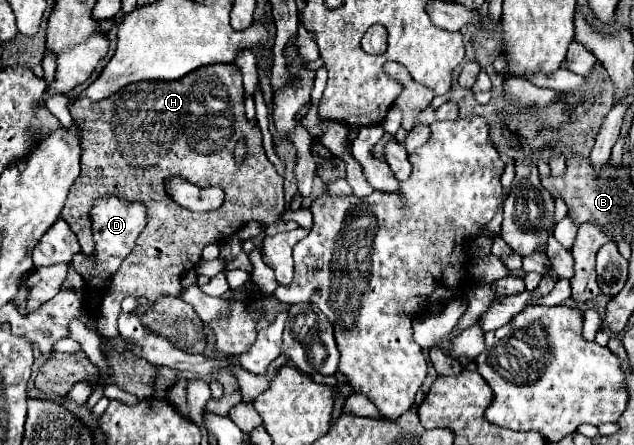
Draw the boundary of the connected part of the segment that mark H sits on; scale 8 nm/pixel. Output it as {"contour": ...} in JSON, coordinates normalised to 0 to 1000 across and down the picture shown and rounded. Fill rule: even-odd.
{"contour":[[[330,146],[330,151],[317,151],[317,155],[311,155],[311,160],[292,169],[292,173],[285,173],[285,178],[279,178],[279,182],[216,182],[216,187],[197,191],[191,204],[185,204],[181,213],[175,213],[175,218],[169,218],[169,222],[162,222],[162,227],[156,227],[156,231],[147,231],[147,245],[156,245],[156,267],[121,267],[121,272],[131,272],[128,393],[118,402],[112,429],[109,429],[109,443],[106,443],[106,452],[103,452],[103,465],[99,465],[99,474],[96,474],[96,488],[106,497],[106,506],[112,510],[112,519],[121,528],[121,542],[125,542],[125,551],[128,551],[128,564],[131,564],[134,573],[144,573],[144,569],[147,569],[147,528],[144,528],[144,501],[140,501],[140,465],[147,465],[147,456],[150,456],[153,447],[172,443],[172,438],[185,438],[185,443],[191,443],[191,447],[197,443],[200,456],[207,456],[207,452],[229,456],[229,465],[232,465],[232,474],[235,474],[235,501],[232,501],[229,519],[219,528],[213,564],[203,569],[203,573],[197,578],[194,596],[191,596],[188,609],[185,609],[185,622],[175,627],[175,636],[178,636],[178,640],[175,640],[175,658],[172,658],[172,663],[162,672],[162,681],[159,681],[159,694],[156,694],[156,708],[153,708],[153,744],[156,744],[162,757],[178,757],[178,753],[185,753],[185,744],[178,744],[178,739],[185,735],[188,681],[191,681],[200,663],[216,663],[216,667],[226,667],[226,672],[229,672],[229,681],[219,690],[219,703],[222,703],[222,708],[226,708],[226,699],[238,694],[241,681],[244,681],[254,663],[279,667],[279,663],[285,658],[285,649],[289,649],[289,645],[285,645],[285,618],[289,618],[289,609],[298,609],[298,604],[304,604],[304,600],[314,591],[320,555],[330,551],[330,546],[345,546],[345,542],[361,537],[361,533],[371,528],[371,524],[380,515],[380,506],[386,506],[390,497],[415,497],[415,501],[421,501],[421,506],[424,506],[424,528],[437,528],[440,519],[462,515],[462,497],[446,497],[446,492],[440,492],[440,483],[450,474],[446,402],[437,393],[434,375],[431,375],[431,371],[424,366],[424,357],[418,353],[418,339],[415,339],[415,326],[412,326],[412,294],[409,294],[409,285],[399,285],[399,281],[390,272],[390,263],[386,263],[383,173],[380,173],[380,160],[377,160],[374,146]],[[380,308],[386,308],[386,317],[396,326],[396,371],[386,366],[386,371],[374,375],[374,366],[368,366],[368,321],[374,321],[374,312],[380,312]],[[270,393],[285,393],[289,402],[295,402],[298,411],[304,411],[304,416],[311,416],[311,420],[342,416],[342,420],[355,425],[358,447],[355,447],[352,465],[342,470],[342,474],[326,474],[326,479],[301,479],[301,474],[282,465],[282,461],[260,434],[260,425],[257,425],[260,402],[270,398]]]}

